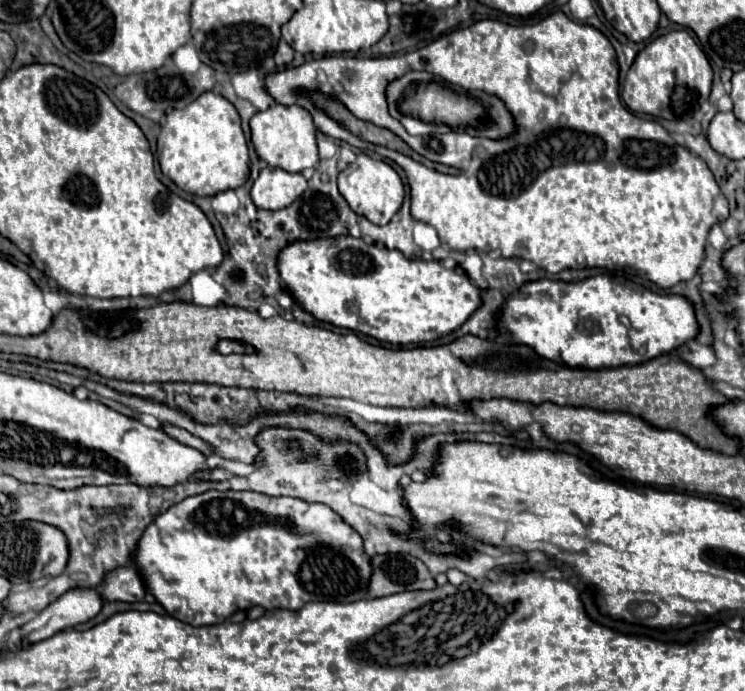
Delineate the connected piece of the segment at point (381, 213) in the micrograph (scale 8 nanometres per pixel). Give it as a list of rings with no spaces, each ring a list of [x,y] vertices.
[[[363,152],[357,154],[357,160],[353,164],[339,172],[339,192],[357,214],[381,226],[393,218],[393,214],[401,208],[405,196],[405,188],[399,174],[387,162],[375,160]]]

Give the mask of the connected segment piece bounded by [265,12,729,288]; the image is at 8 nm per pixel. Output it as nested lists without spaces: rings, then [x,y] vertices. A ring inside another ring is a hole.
[[[555,12],[533,26],[511,26],[499,20],[481,20],[469,28],[453,30],[427,44],[425,48],[419,48],[405,56],[363,58],[361,82],[359,58],[327,56],[313,60],[313,80],[311,62],[305,62],[295,70],[295,74],[291,74],[289,68],[281,70],[281,88],[277,82],[277,74],[265,78],[265,90],[273,96],[273,100],[283,104],[297,104],[309,110],[317,130],[325,136],[349,142],[351,146],[363,150],[377,152],[379,156],[397,162],[405,170],[411,188],[411,216],[433,226],[441,242],[451,250],[499,250],[503,258],[529,260],[551,274],[563,272],[567,268],[633,270],[661,288],[671,288],[677,282],[691,280],[697,274],[703,262],[705,240],[711,226],[727,220],[729,216],[729,204],[725,202],[725,196],[721,194],[707,164],[697,154],[691,154],[687,148],[679,146],[661,124],[653,120],[641,120],[627,108],[623,108],[617,90],[619,66],[611,42],[597,28],[577,24],[563,12]],[[407,70],[427,70],[451,84],[463,88],[481,88],[489,94],[499,96],[509,106],[511,114],[517,120],[517,132],[507,140],[483,140],[481,150],[477,150],[477,142],[481,142],[481,138],[473,138],[463,132],[403,138],[411,146],[411,150],[431,162],[483,176],[483,186],[473,176],[449,176],[429,169],[401,152],[387,150],[353,136],[347,128],[317,110],[305,94],[297,92],[297,88],[323,90],[341,100],[359,120],[389,128],[391,132],[405,132],[403,124],[389,114],[385,90],[389,82],[401,78]]]

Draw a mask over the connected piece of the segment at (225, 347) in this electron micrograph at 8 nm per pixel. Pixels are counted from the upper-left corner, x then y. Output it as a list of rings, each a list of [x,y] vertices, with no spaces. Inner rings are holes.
[[[223,338],[215,344],[215,350],[221,352],[221,354],[253,354],[255,348],[249,346],[249,344],[243,344],[239,340],[229,340],[229,338]]]

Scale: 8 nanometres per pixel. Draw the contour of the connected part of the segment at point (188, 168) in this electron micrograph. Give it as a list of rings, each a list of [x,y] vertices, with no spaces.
[[[205,92],[167,116],[157,138],[157,156],[163,174],[181,190],[197,196],[215,196],[239,188],[249,178],[249,154],[241,118],[229,100],[215,92]]]

